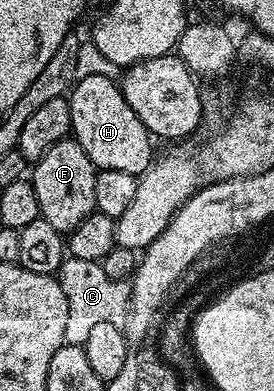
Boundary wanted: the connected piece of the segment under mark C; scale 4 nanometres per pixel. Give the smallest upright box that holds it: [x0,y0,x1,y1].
[56,256,130,345]

